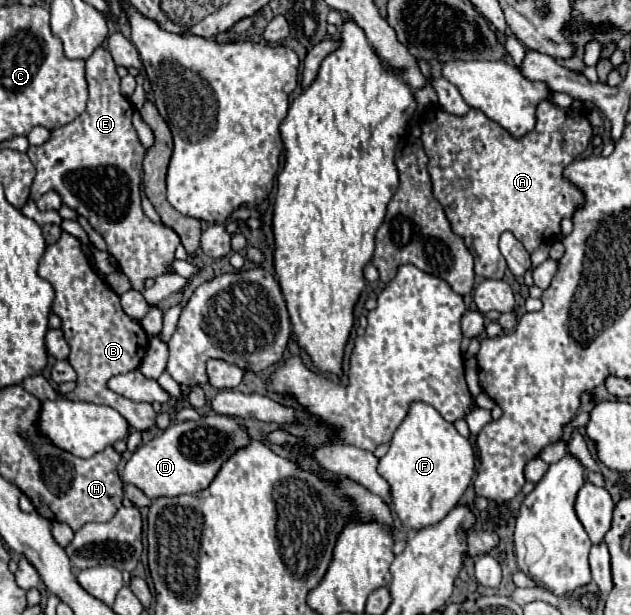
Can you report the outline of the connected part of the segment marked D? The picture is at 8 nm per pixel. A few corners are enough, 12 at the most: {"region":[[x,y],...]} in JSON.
{"region":[[227,415],[171,423],[121,479],[149,499],[199,493],[249,443]]}

